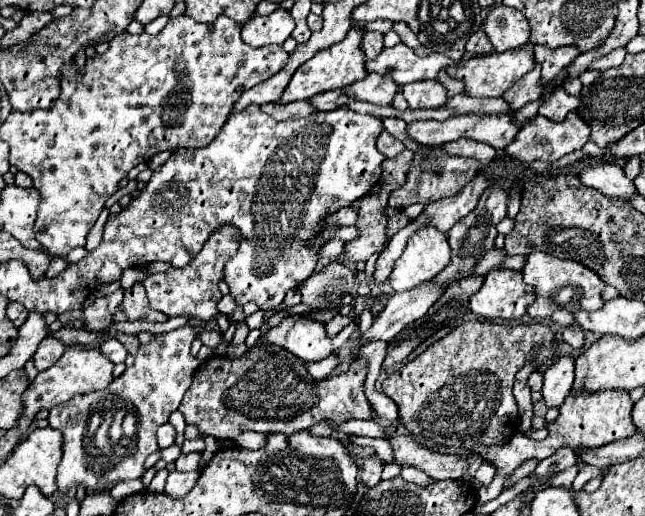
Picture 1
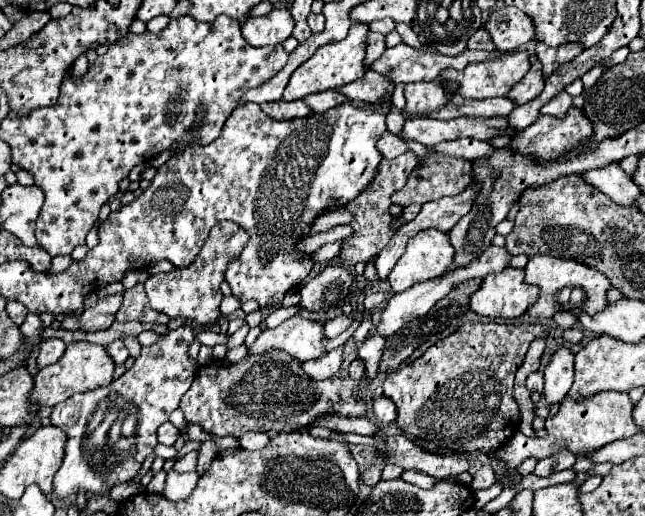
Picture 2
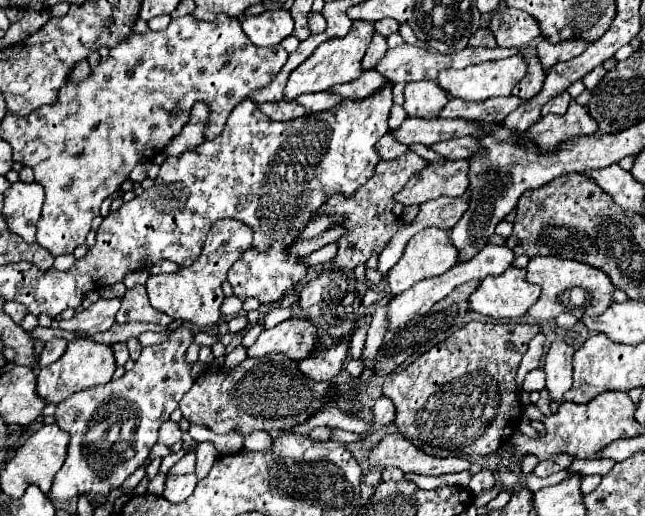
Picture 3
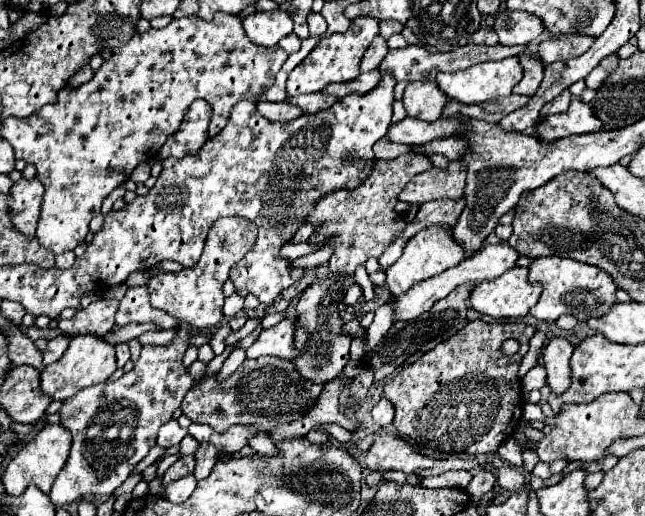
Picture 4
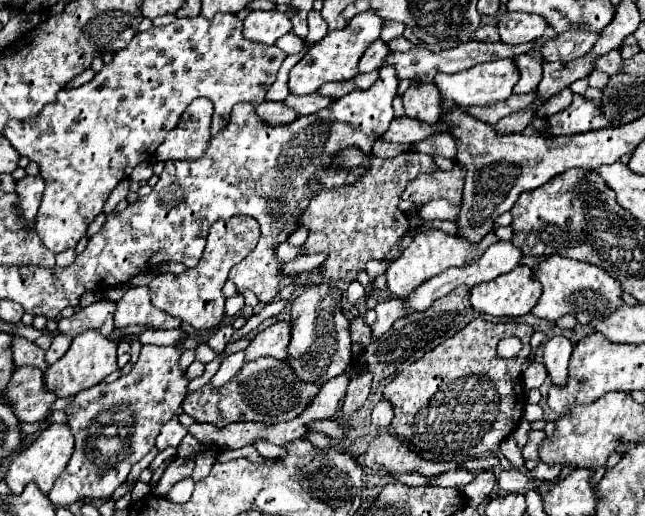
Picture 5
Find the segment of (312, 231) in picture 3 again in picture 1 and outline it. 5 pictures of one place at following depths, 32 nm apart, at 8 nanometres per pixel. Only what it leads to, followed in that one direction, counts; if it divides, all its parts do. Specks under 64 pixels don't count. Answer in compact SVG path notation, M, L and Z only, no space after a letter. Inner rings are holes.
M352 207L341 208L338 212L326 217L322 228L332 226L353 226L358 218L357 212Z

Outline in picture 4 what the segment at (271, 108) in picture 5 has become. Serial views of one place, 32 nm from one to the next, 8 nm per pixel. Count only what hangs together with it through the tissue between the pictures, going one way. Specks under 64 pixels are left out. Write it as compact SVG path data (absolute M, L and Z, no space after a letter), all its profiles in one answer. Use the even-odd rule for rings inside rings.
M258 102L258 104L260 104L260 114L270 122L290 122L304 114L300 112L300 108L288 102Z

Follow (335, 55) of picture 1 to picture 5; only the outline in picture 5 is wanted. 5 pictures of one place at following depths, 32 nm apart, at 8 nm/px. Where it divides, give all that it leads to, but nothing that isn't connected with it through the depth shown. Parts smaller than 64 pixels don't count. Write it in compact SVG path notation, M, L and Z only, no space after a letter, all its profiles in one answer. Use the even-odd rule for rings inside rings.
M362 12L360 16L352 18L344 30L334 30L324 40L316 42L314 48L310 48L308 54L292 68L288 90L292 94L312 94L326 82L342 82L354 78L358 74L358 60L362 58L366 48L380 36L382 22L384 20L376 12Z

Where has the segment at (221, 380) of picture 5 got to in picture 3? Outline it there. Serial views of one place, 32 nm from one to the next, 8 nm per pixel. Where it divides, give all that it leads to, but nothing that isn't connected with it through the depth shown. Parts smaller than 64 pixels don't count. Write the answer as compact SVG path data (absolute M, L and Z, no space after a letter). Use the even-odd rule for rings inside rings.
M240 344L240 346L236 346L230 354L226 354L224 370L232 370L232 368L236 368L244 358L246 358L246 348Z

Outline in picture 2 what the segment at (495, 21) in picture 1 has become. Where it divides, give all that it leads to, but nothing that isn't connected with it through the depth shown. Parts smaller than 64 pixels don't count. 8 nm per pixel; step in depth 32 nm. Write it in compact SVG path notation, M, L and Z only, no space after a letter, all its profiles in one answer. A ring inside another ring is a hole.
M500 6L492 10L484 28L492 36L492 42L498 48L498 52L518 50L520 46L528 44L534 36L532 20L522 10L510 6Z

